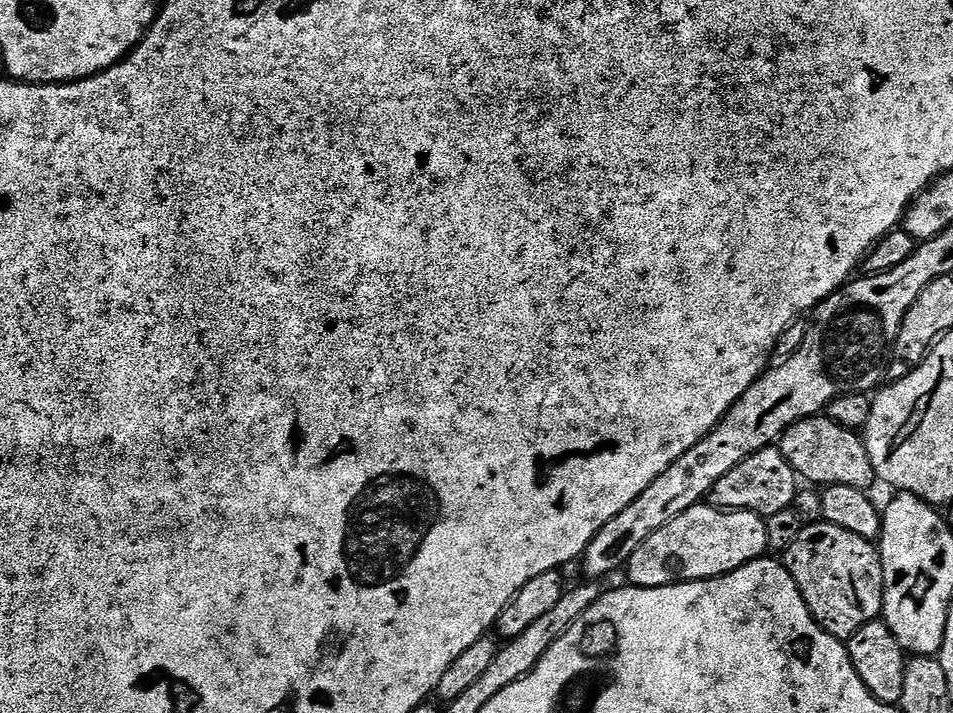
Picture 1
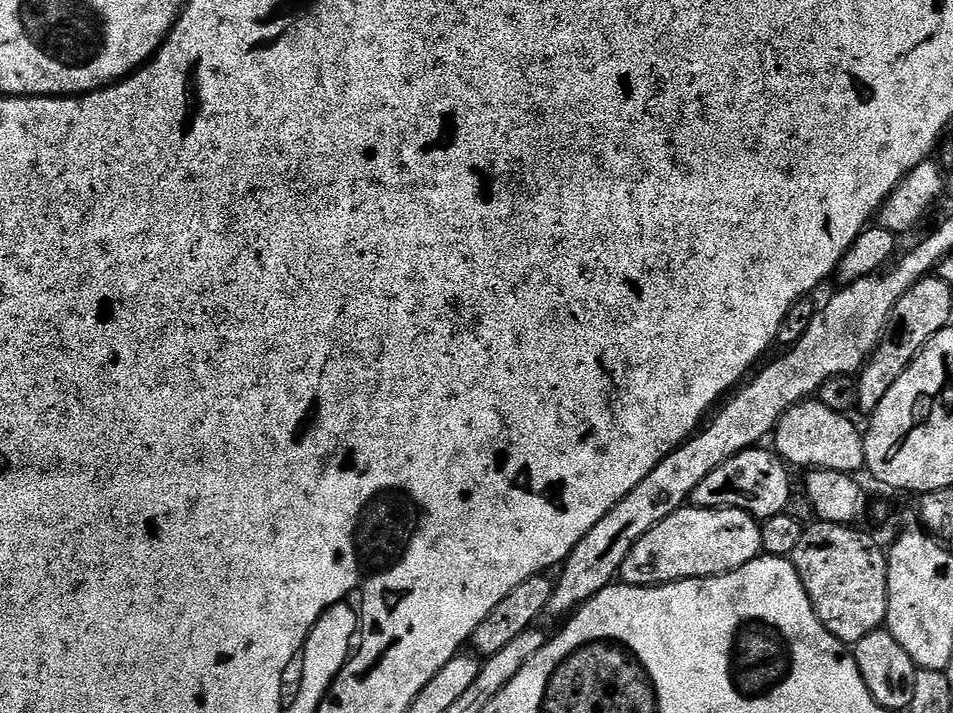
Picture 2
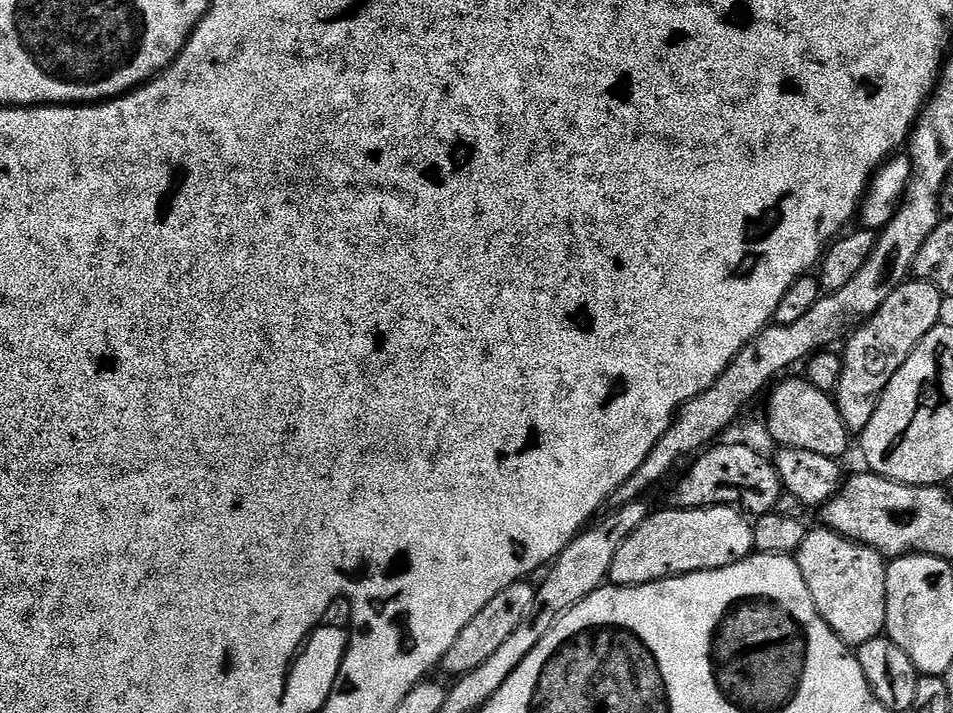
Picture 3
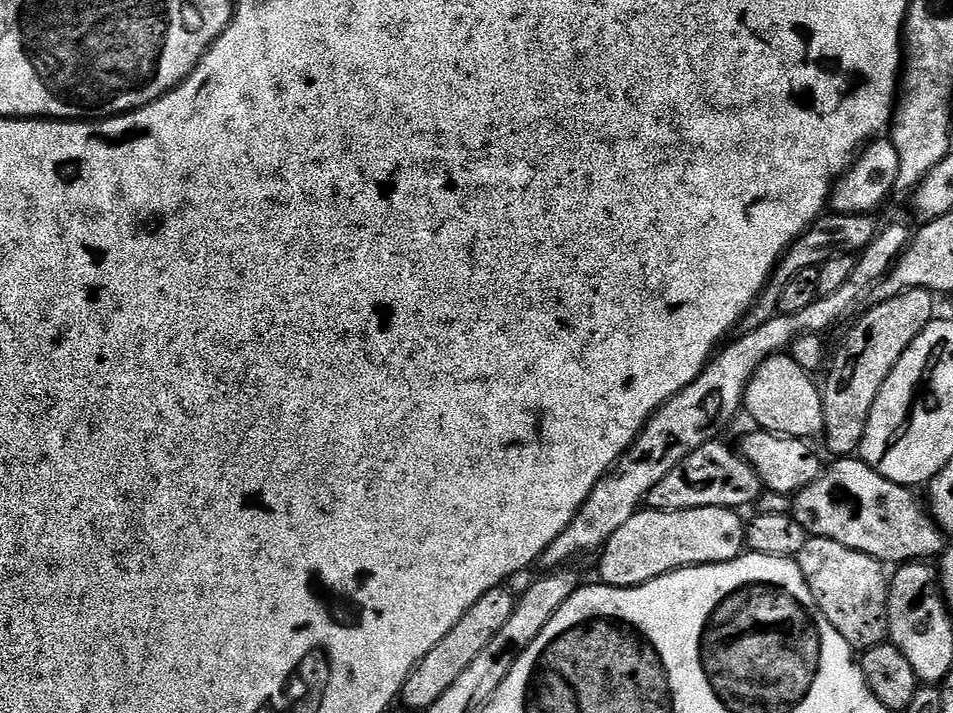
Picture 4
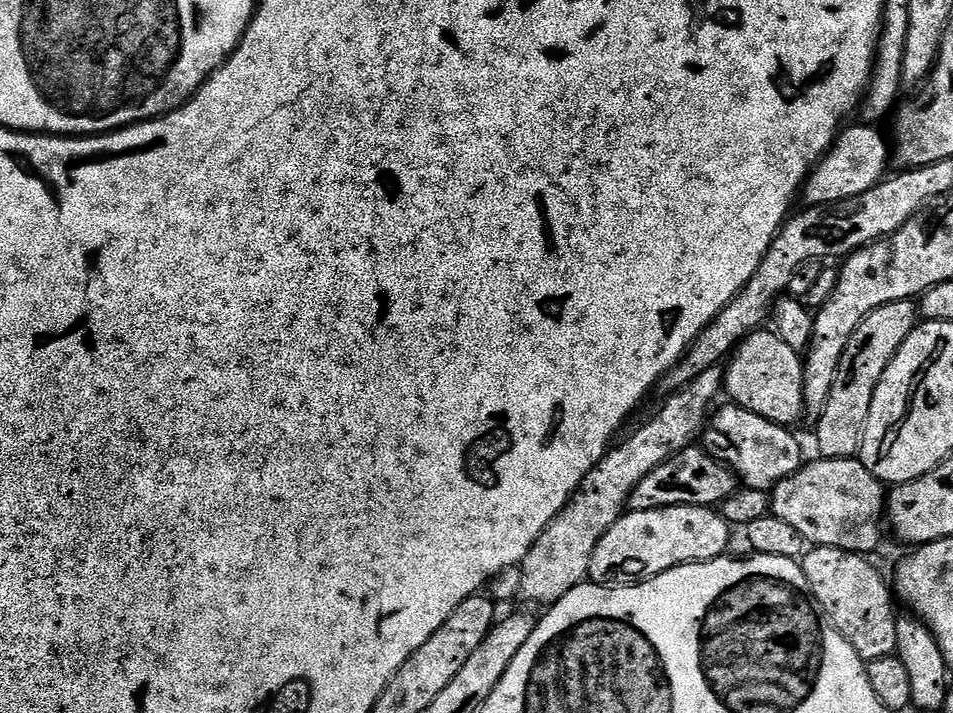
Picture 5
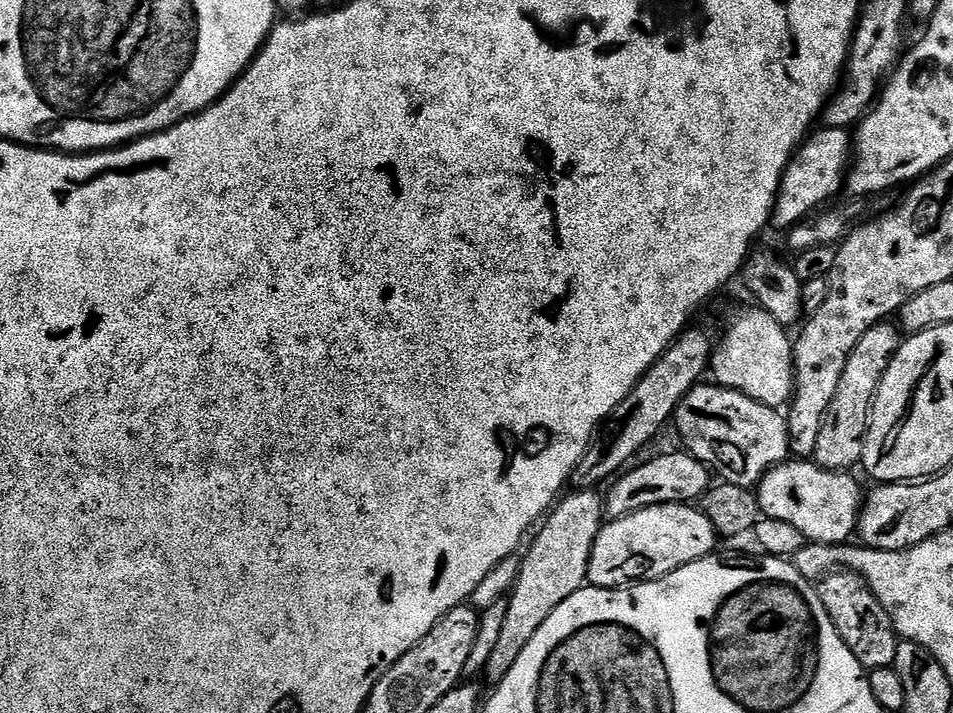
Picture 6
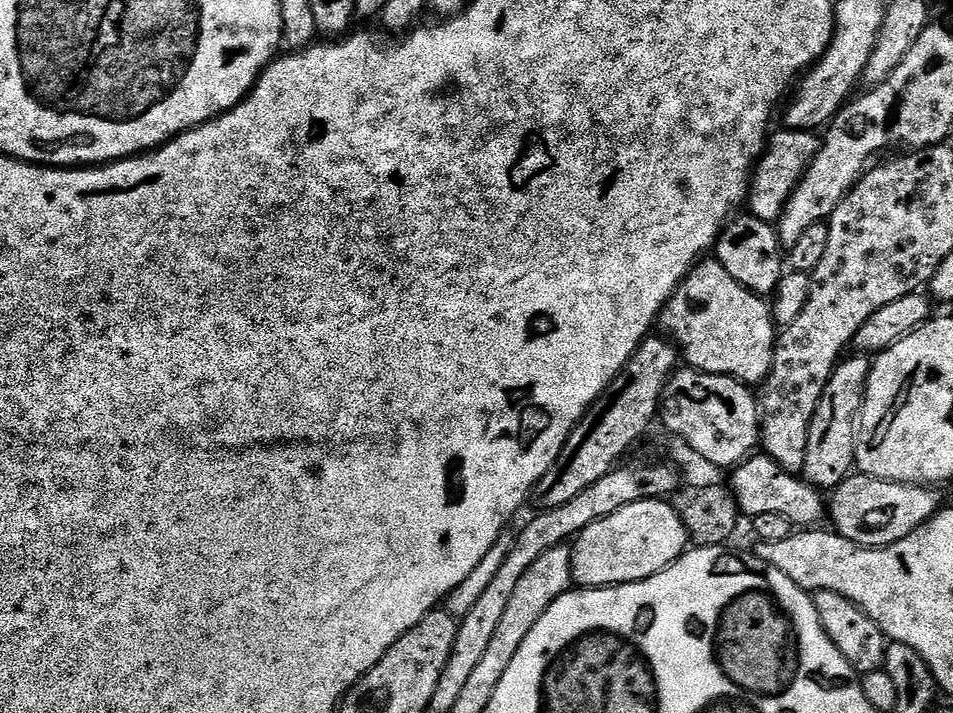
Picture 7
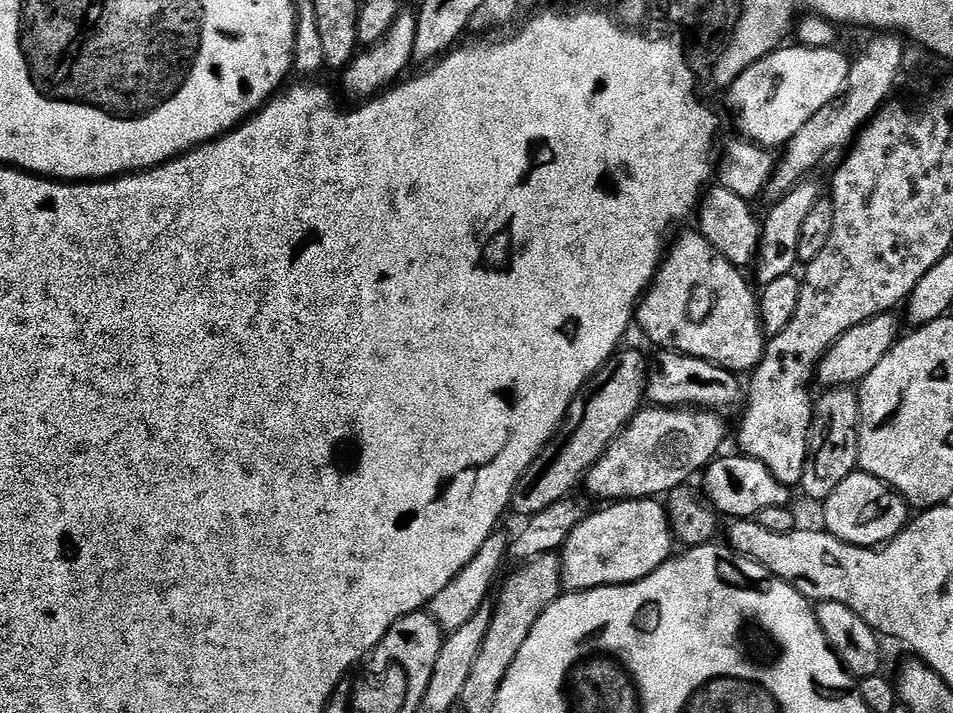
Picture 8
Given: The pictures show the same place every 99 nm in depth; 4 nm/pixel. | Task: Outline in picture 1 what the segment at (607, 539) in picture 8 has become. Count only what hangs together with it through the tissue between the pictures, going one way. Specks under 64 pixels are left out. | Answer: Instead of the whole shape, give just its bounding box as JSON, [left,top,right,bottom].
[626,502,769,588]

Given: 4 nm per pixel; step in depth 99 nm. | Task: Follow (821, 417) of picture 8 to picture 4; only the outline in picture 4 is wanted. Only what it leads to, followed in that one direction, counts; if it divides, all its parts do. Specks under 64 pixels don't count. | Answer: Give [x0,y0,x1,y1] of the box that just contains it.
[822,288,937,458]

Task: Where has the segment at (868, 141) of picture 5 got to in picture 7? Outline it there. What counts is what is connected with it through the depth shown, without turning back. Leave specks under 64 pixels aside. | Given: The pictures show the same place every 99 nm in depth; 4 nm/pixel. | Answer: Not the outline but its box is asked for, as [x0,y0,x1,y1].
[746,127,821,225]

